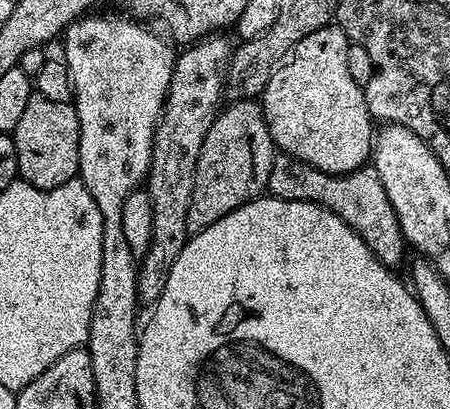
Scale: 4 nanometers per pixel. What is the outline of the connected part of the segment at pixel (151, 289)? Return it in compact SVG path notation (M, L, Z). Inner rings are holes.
M226 35L203 37L185 46L186 49L177 54L174 71L170 80L170 90L166 102L162 104L162 117L156 127L154 146L152 147L152 163L148 178L148 192L152 199L152 239L146 253L138 266L138 299L142 303L153 303L160 299L164 291L164 283L168 283L168 275L172 272L172 263L180 255L188 240L186 220L188 219L188 203L192 203L192 187L196 179L196 163L200 159L200 147L204 147L204 135L208 135L208 127L212 127L215 117L223 104L222 97L226 93L226 73L230 69L232 44Z

